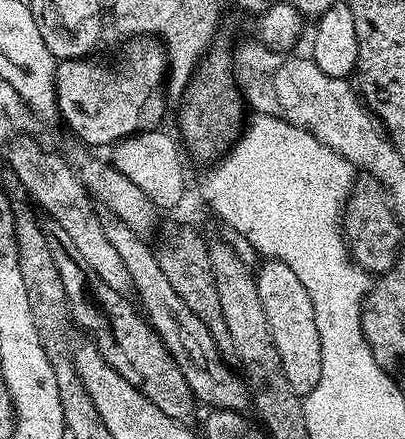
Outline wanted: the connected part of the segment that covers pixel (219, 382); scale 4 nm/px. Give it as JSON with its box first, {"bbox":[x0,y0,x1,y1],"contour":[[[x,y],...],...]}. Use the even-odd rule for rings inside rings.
{"bbox":[103,216,249,411],"contour":[[[114,216],[108,217],[104,221],[103,227],[105,228],[105,236],[109,236],[109,244],[113,244],[113,248],[117,248],[121,260],[125,260],[125,269],[128,270],[131,277],[131,290],[141,307],[142,313],[145,315],[146,321],[154,330],[155,335],[165,344],[165,348],[173,356],[173,360],[177,360],[177,368],[181,368],[181,376],[185,376],[185,380],[188,381],[189,388],[195,394],[196,399],[202,405],[204,402],[207,408],[246,411],[249,406],[249,391],[246,381],[234,369],[231,371],[227,367],[230,365],[219,354],[213,336],[209,336],[209,328],[205,328],[205,324],[201,324],[201,320],[185,304],[185,300],[181,300],[181,296],[177,296],[177,292],[173,288],[173,284],[169,284],[165,272],[161,272],[156,251],[154,249],[151,251],[143,243],[146,241],[140,235],[134,234],[126,224]]]}

